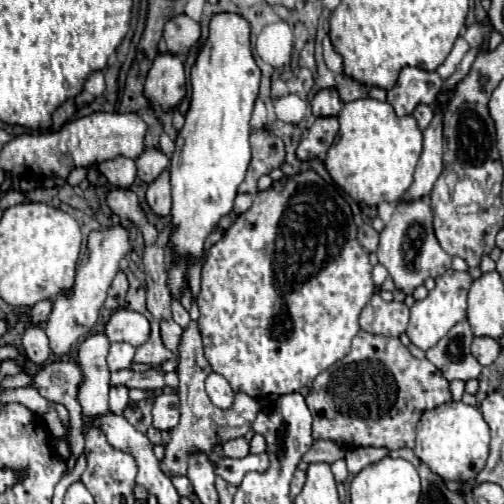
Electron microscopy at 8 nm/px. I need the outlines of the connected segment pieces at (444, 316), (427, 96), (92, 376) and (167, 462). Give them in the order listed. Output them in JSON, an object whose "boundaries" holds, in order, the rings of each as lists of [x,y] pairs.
{"boundaries":[[[[447,270],[443,276],[435,278],[435,282],[437,286],[429,292],[429,296],[411,306],[407,336],[411,344],[415,344],[421,350],[429,350],[431,346],[435,346],[459,320],[465,318],[465,310],[467,310],[467,292],[471,286],[471,278],[467,272]]],[[[403,68],[397,84],[387,92],[387,102],[397,108],[397,116],[409,116],[419,104],[433,104],[441,92],[443,80],[437,72],[421,68]]],[[[93,334],[83,340],[79,346],[79,366],[83,368],[85,382],[79,388],[79,404],[83,406],[83,418],[87,420],[89,416],[95,414],[105,414],[109,412],[107,406],[107,392],[109,392],[109,368],[107,368],[107,352],[109,352],[109,340],[105,334]]],[[[191,322],[189,328],[183,332],[183,338],[181,338],[179,368],[177,368],[177,374],[179,374],[177,396],[181,398],[181,422],[171,430],[171,440],[165,446],[165,456],[163,456],[163,460],[159,460],[159,468],[169,478],[187,474],[187,464],[189,464],[191,454],[203,452],[209,458],[213,458],[213,450],[217,444],[225,444],[233,438],[245,436],[251,430],[253,420],[257,418],[257,412],[261,410],[261,404],[257,400],[245,396],[245,394],[235,396],[231,410],[221,410],[221,408],[213,406],[213,402],[209,400],[209,396],[205,392],[205,378],[211,372],[213,370],[209,368],[209,362],[203,354],[199,328],[195,322]]]]}

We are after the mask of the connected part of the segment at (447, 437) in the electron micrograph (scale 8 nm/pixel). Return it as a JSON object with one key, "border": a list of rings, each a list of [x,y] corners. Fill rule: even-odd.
{"border":[[[447,402],[421,416],[417,424],[415,456],[443,480],[475,480],[489,456],[489,426],[475,406],[467,406],[463,402]]]}

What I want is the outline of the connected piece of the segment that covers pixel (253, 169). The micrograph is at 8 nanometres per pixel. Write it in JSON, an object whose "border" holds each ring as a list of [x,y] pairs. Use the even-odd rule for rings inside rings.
{"border":[[[251,132],[251,164],[247,170],[245,180],[239,186],[239,192],[257,194],[257,180],[263,174],[269,174],[275,168],[281,168],[285,162],[285,148],[283,140],[273,136],[271,132]]]}

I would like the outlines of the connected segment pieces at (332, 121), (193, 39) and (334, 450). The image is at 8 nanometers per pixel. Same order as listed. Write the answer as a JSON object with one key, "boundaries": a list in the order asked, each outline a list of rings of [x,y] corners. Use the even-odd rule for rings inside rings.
{"boundaries":[[[[333,116],[331,118],[317,118],[313,122],[313,126],[307,130],[307,138],[301,140],[301,144],[297,148],[297,158],[305,162],[305,160],[313,160],[313,158],[323,156],[331,148],[337,132],[339,132],[337,118],[333,118]]],[[[185,14],[183,16],[175,16],[165,26],[163,38],[165,38],[169,54],[173,54],[173,56],[179,56],[179,54],[187,56],[189,50],[201,38],[201,26],[195,20],[191,20],[189,16],[185,16]]],[[[317,440],[313,448],[303,456],[305,462],[325,462],[325,464],[333,464],[339,458],[343,458],[343,450],[331,440]]]]}

